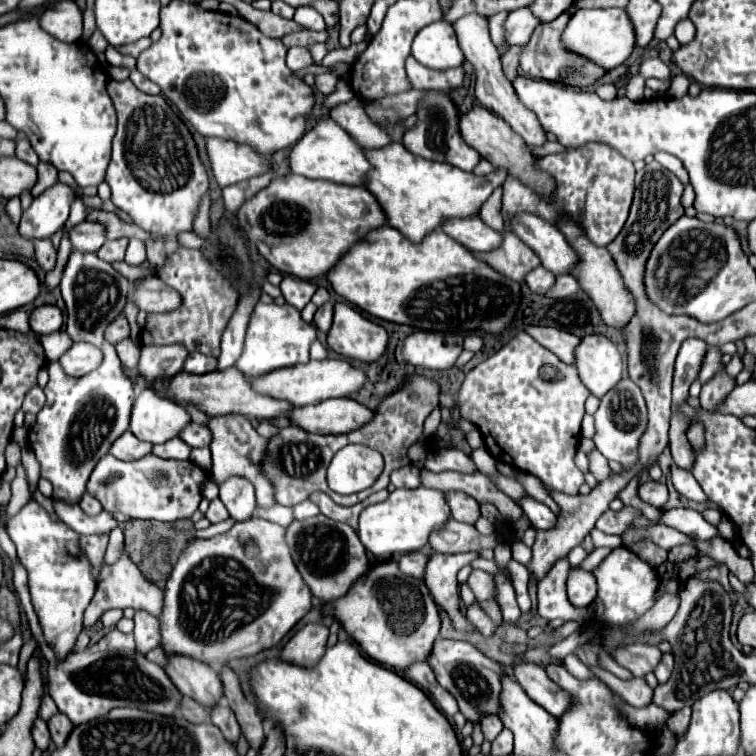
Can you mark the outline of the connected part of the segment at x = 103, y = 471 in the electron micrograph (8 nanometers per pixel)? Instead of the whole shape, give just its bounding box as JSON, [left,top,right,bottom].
[88,454,206,522]

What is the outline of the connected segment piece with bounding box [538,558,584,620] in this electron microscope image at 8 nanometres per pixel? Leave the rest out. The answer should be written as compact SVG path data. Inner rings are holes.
M566 558L558 560L552 570L540 580L538 586L538 616L544 620L562 618L562 620L582 620L584 612L574 608L566 596L566 578L570 564Z

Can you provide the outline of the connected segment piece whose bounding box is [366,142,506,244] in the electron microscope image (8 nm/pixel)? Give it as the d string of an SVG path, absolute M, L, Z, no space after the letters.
M392 142L382 150L368 150L368 160L374 170L368 174L366 188L378 198L388 216L388 224L408 236L414 244L420 244L424 236L438 230L448 218L478 216L484 200L488 200L492 190L506 180L504 170L494 170L488 176L476 176L472 172L460 172L460 168L452 168L450 164L422 160L398 142Z

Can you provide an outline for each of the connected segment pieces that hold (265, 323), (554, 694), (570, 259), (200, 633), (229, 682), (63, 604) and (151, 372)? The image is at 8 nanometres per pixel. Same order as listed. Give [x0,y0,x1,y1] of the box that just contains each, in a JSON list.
[[236,304,318,378],[514,662,574,718],[512,214,580,274],[158,518,310,666],[220,668,266,750],[6,498,96,656],[138,346,188,382]]

